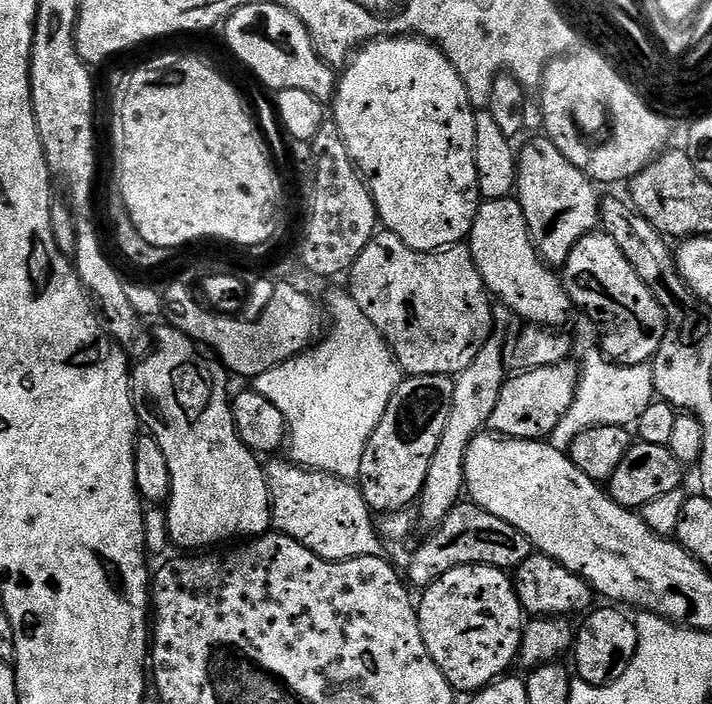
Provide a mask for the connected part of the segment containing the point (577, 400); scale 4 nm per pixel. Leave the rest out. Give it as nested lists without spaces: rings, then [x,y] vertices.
[[[599,350],[590,351],[581,363],[579,386],[576,388],[574,402],[570,410],[563,416],[562,421],[552,431],[548,442],[552,448],[567,453],[574,442],[574,438],[586,430],[601,428],[602,426],[631,427],[640,418],[646,408],[654,403],[656,387],[651,365],[615,364]]]

